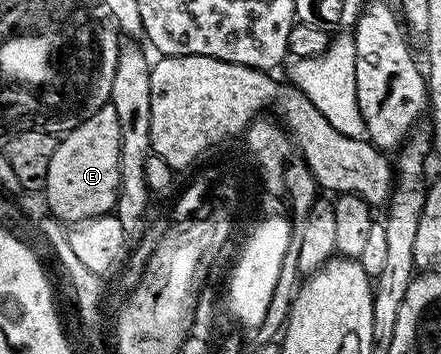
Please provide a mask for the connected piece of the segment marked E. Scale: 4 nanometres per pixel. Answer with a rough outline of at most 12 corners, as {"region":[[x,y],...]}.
{"region":[[103,105],[60,137],[43,197],[62,222],[112,213],[119,122]]}

